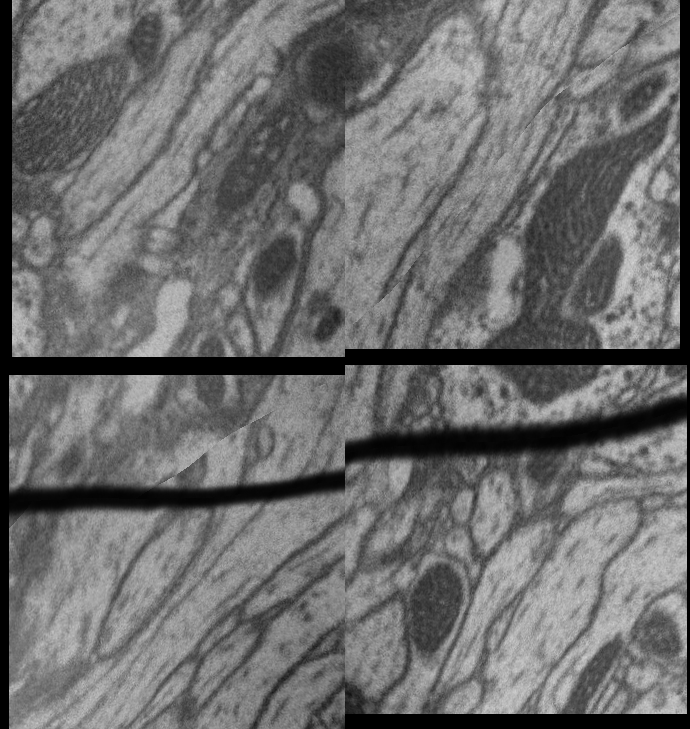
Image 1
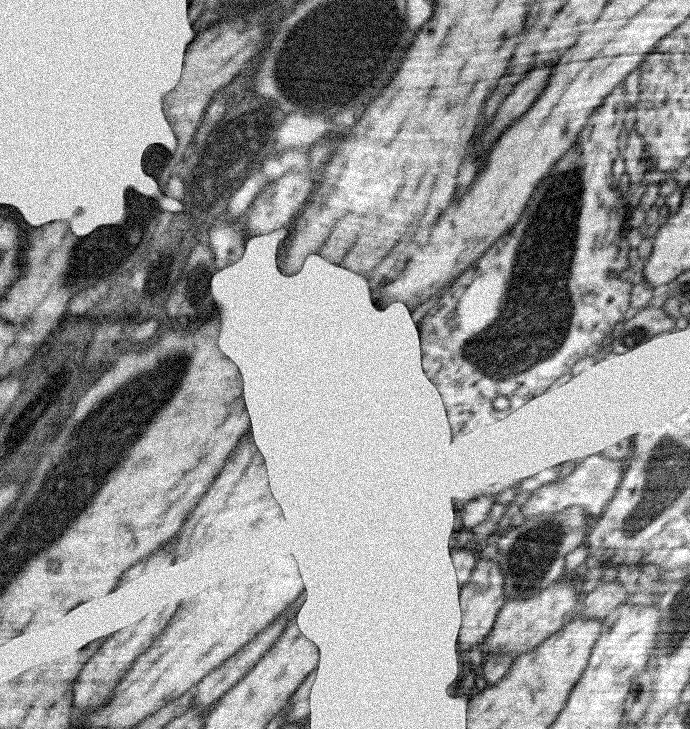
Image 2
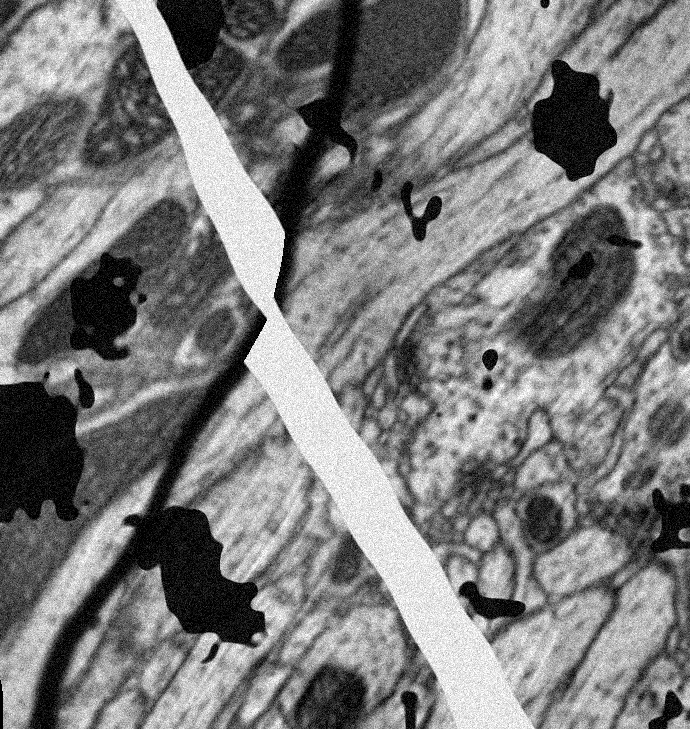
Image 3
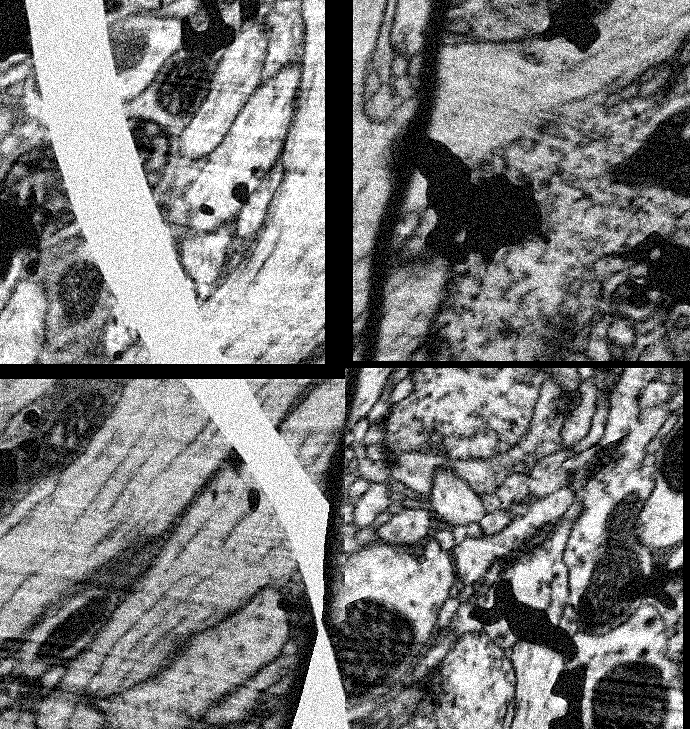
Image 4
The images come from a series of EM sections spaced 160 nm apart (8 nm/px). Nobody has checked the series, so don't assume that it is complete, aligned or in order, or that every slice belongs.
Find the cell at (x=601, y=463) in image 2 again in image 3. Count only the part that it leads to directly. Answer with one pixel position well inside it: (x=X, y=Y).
(x=549, y=465)

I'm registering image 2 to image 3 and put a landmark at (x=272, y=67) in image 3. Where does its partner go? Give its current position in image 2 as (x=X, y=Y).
(x=201, y=40)

